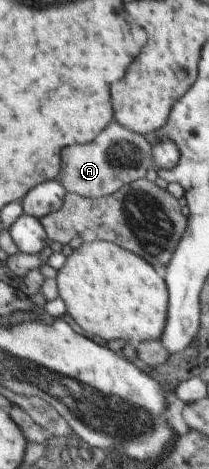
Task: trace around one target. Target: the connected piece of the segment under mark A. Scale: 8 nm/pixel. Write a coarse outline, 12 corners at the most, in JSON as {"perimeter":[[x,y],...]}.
{"perimeter":[[119,123],[61,151],[65,191],[99,199],[155,168]]}

